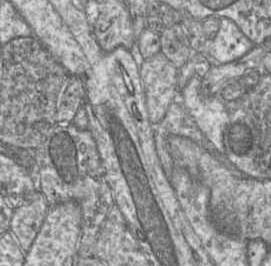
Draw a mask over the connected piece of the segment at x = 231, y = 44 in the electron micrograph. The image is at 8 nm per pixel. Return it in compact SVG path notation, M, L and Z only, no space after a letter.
M228 17L220 18L216 36L208 39L201 54L207 55L216 64L228 63L243 57L254 47L237 24Z

